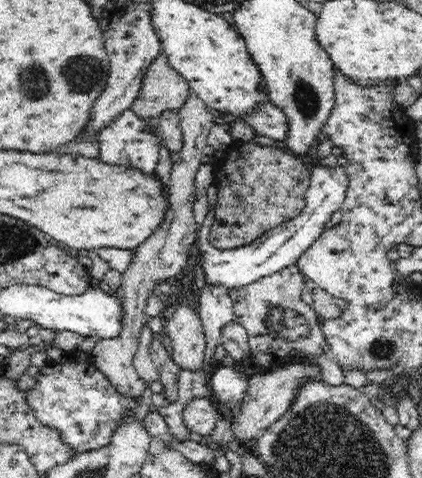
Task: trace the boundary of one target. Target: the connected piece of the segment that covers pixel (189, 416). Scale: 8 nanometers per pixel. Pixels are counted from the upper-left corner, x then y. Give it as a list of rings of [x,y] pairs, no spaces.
[[[197,398],[187,403],[183,415],[186,428],[203,436],[216,428],[220,413],[208,399]]]

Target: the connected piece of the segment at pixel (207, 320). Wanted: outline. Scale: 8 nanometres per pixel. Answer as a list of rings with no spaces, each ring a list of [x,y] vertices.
[[[205,285],[198,299],[199,318],[207,338],[205,355],[213,358],[218,346],[222,345],[222,328],[234,321],[233,303],[224,285]]]

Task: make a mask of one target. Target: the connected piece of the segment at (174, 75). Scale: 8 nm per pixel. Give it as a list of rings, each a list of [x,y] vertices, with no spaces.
[[[161,52],[150,64],[150,69],[142,80],[140,94],[130,106],[130,109],[140,117],[156,118],[159,117],[164,111],[178,111],[179,108],[186,102],[188,95],[191,93],[189,82],[184,79],[174,68],[171,68],[168,63],[168,57],[164,52]]]

